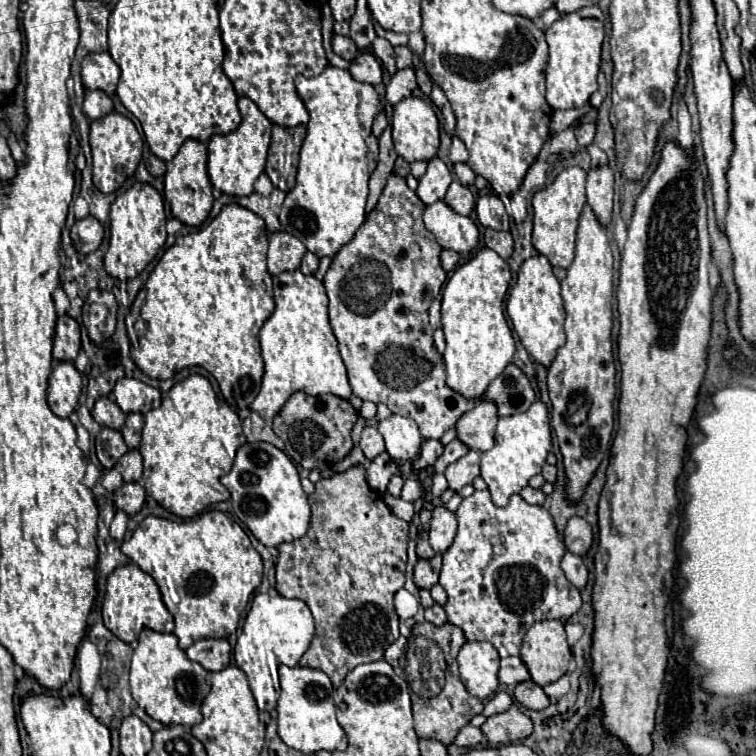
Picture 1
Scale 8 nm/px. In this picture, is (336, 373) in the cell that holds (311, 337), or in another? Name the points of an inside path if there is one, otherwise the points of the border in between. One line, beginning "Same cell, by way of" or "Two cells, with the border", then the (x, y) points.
Same cell, by way of (325, 360), (334, 356), (336, 366)

